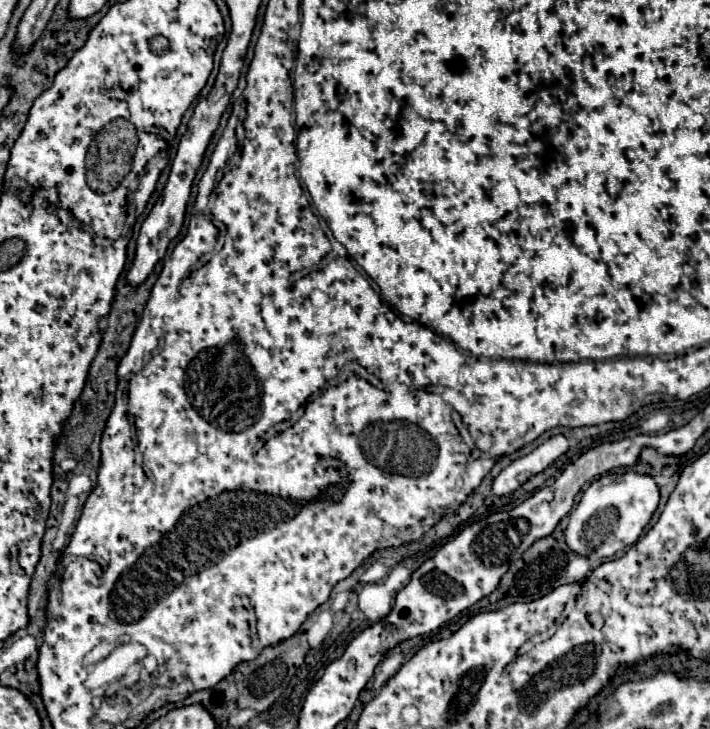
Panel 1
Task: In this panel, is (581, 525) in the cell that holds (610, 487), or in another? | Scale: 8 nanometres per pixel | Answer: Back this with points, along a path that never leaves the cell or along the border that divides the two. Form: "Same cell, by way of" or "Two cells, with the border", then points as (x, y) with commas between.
Same cell, by way of (578, 524)

